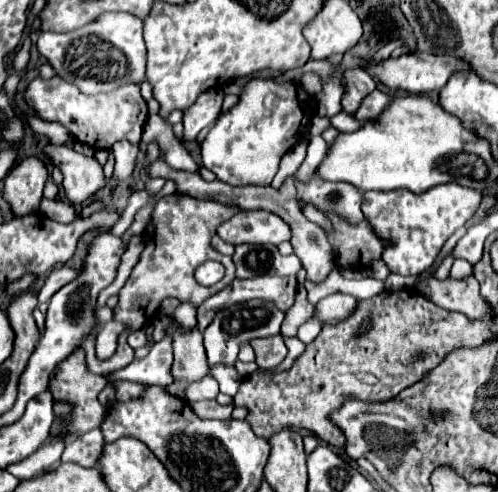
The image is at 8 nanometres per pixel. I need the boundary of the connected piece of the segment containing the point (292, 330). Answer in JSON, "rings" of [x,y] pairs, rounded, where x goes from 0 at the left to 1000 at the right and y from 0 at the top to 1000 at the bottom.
{"rings":[[[602,581],[598,585],[598,602],[594,602],[594,614],[590,614],[590,626],[574,638],[570,646],[570,659],[566,659],[566,683],[574,687],[586,687],[594,683],[594,671],[602,667],[602,659],[622,646],[622,638],[631,634],[631,622],[614,610],[614,585]]]}

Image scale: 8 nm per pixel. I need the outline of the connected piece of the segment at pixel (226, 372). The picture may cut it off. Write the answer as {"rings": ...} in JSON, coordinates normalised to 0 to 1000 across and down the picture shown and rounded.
{"rings":[[[446,736],[442,740],[430,740],[430,744],[422,744],[422,764],[438,772],[446,801],[474,805],[478,785],[482,785],[482,760],[474,756],[470,744],[446,740]]]}

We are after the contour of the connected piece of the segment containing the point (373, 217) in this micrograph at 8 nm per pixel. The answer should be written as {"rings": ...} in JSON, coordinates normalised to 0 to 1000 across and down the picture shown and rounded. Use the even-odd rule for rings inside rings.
{"rings":[[[884,374],[847,394],[831,394],[819,386],[747,386],[731,390],[727,431],[747,455],[751,472],[787,492],[787,500],[779,500],[775,516],[767,520],[783,553],[803,561],[835,561],[863,545],[888,496],[952,435],[964,402],[968,390],[952,390],[952,382],[928,382],[920,374]]]}

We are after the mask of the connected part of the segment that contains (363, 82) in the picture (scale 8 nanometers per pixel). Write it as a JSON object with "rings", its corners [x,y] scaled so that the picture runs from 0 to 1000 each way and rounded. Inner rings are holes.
{"rings":[[[699,138],[691,142],[695,154],[695,179],[691,179],[691,195],[687,195],[687,224],[695,224],[699,232],[711,232],[727,203],[747,191],[759,171],[727,142],[727,138]]]}

